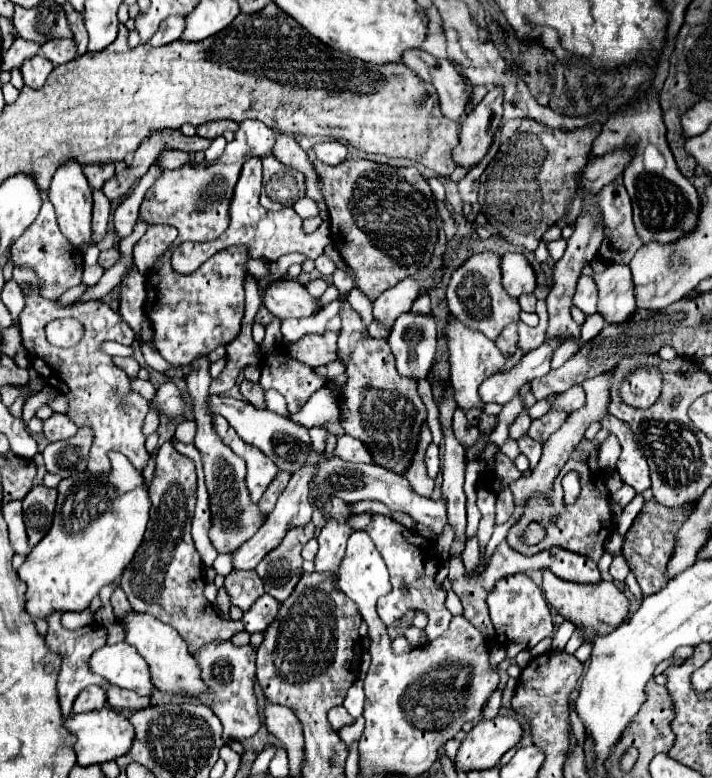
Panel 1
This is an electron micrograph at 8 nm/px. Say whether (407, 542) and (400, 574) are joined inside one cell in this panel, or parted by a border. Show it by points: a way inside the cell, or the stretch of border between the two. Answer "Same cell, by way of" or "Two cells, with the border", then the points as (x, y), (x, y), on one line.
Same cell, by way of (399, 558)

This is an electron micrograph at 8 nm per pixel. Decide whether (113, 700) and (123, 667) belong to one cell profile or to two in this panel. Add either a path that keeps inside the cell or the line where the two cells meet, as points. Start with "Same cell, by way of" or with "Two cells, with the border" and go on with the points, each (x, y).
Two cells, with the border (107, 686), (119, 686), (120, 688), (131, 690), (132, 692), (137, 692), (140, 696), (147, 696), (148, 698), (150, 698)

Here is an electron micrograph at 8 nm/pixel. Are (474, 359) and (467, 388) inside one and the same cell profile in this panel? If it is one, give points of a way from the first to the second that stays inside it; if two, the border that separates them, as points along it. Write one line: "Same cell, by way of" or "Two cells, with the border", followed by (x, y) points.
Same cell, by way of (469, 374)

